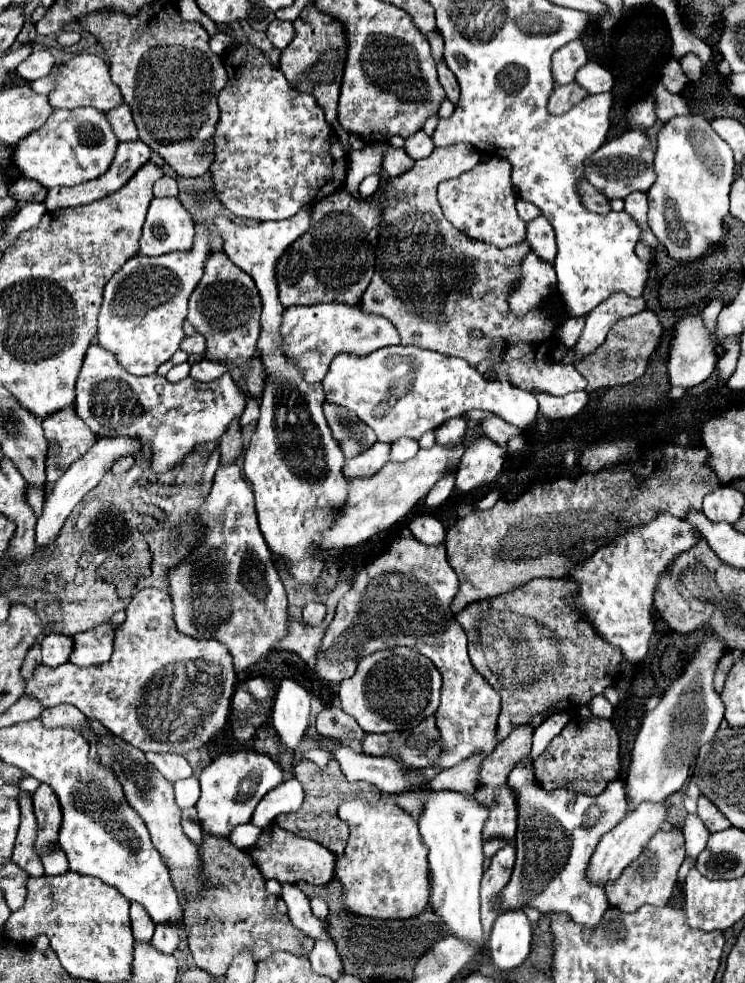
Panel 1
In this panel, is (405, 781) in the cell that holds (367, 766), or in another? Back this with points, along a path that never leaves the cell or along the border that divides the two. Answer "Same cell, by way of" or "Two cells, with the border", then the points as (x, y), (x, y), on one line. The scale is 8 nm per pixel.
Same cell, by way of (376, 763)

